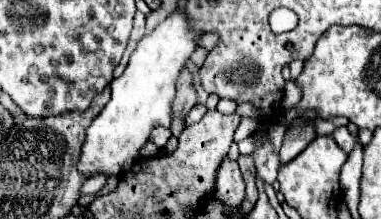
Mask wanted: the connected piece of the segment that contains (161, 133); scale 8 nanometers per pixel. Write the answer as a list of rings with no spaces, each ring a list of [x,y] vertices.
[[[157,127],[157,129],[153,129],[153,131],[151,131],[149,141],[153,141],[159,149],[163,149],[169,137],[171,137],[171,131],[165,131],[165,127]]]

